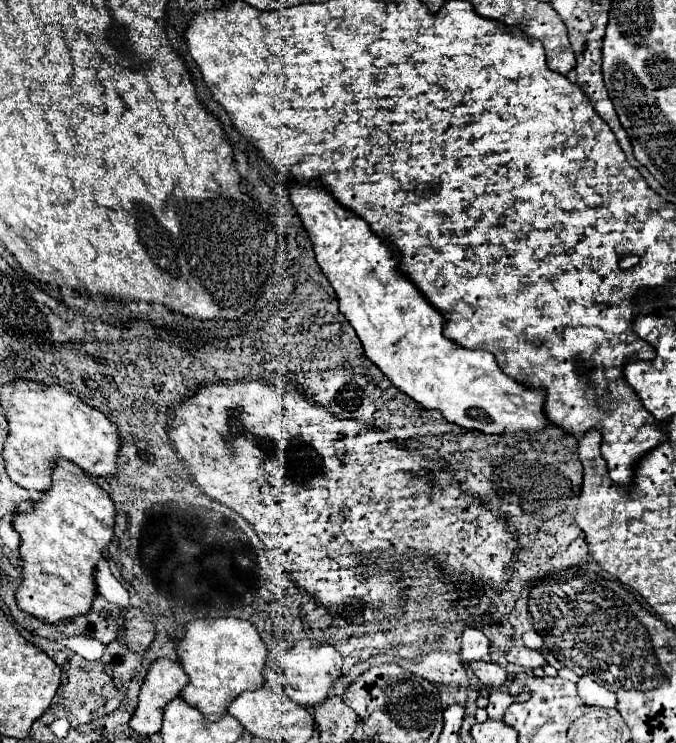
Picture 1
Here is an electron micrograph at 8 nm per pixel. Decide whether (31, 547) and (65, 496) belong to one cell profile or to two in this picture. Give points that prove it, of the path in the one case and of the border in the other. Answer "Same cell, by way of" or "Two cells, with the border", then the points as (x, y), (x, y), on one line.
Same cell, by way of (33, 546)

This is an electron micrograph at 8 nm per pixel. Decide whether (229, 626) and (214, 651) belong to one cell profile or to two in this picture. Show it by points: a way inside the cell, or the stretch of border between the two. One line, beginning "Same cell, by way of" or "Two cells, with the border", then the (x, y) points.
Same cell, by way of (212, 650)

